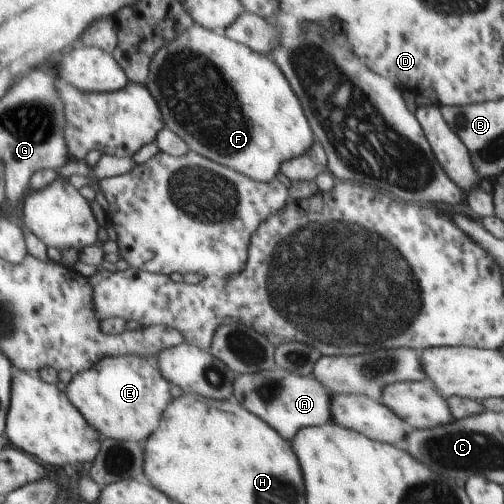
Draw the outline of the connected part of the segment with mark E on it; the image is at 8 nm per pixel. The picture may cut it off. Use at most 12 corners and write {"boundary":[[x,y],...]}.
{"boundary":[[104,357],[67,401],[100,440],[142,443],[169,402],[155,357]]}

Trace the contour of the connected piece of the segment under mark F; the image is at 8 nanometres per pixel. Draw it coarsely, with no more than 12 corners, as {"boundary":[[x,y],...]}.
{"boundary":[[195,23],[144,86],[190,151],[270,182],[313,146],[274,62]]}

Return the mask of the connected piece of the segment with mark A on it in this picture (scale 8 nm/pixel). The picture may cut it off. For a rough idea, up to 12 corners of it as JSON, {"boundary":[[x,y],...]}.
{"boundary":[[281,368],[235,375],[232,397],[287,442],[330,423],[331,394]]}

